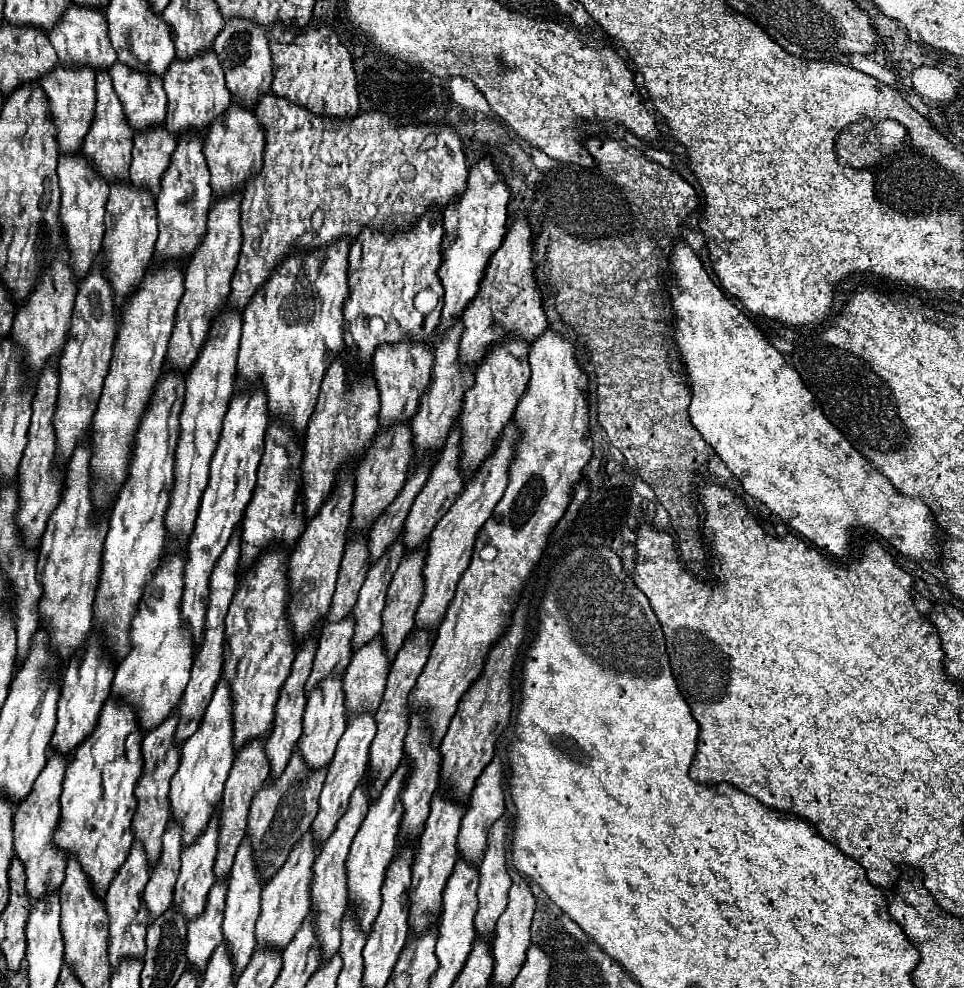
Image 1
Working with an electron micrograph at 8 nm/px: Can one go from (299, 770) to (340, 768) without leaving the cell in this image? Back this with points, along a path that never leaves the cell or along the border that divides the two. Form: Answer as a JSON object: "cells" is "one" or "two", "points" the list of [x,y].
{"cells":"two","points":[[311,828],[319,810],[319,797],[327,778],[328,765]]}

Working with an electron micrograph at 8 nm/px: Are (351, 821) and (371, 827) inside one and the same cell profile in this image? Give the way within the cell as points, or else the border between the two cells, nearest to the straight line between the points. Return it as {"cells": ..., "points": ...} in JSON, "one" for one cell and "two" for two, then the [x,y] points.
{"cells":"two","points":[[349,904],[346,860],[349,856],[351,843],[357,831],[359,831],[361,823],[363,823],[367,816],[371,801]]}

